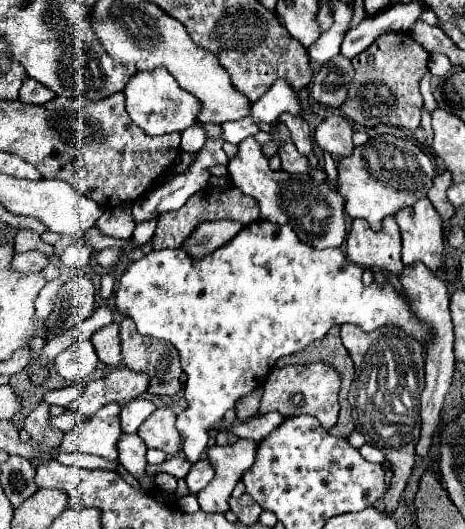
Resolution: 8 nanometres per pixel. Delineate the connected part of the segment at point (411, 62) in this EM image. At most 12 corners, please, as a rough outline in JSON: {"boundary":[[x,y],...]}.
{"boundary":[[389,33],[352,59],[342,115],[420,127],[428,51]]}

